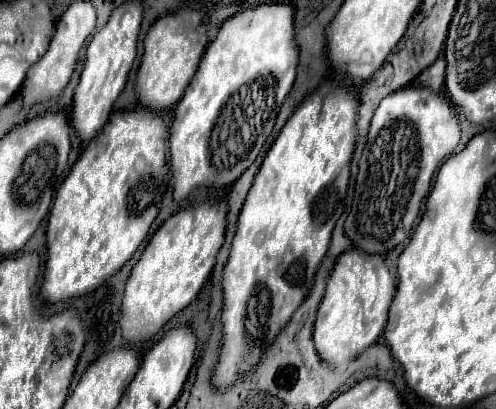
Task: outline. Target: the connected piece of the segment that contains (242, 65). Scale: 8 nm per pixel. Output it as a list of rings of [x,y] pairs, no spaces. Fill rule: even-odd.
[[[264,4],[234,14],[222,24],[174,110],[170,168],[176,200],[188,198],[198,186],[230,186],[256,160],[294,84],[296,64],[292,6]]]

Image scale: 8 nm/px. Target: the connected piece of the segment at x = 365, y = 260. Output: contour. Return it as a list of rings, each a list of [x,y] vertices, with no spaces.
[[[356,248],[344,252],[328,278],[314,324],[314,344],[320,358],[330,366],[342,366],[372,346],[386,326],[394,292],[396,282],[384,264],[384,256],[364,254]]]

